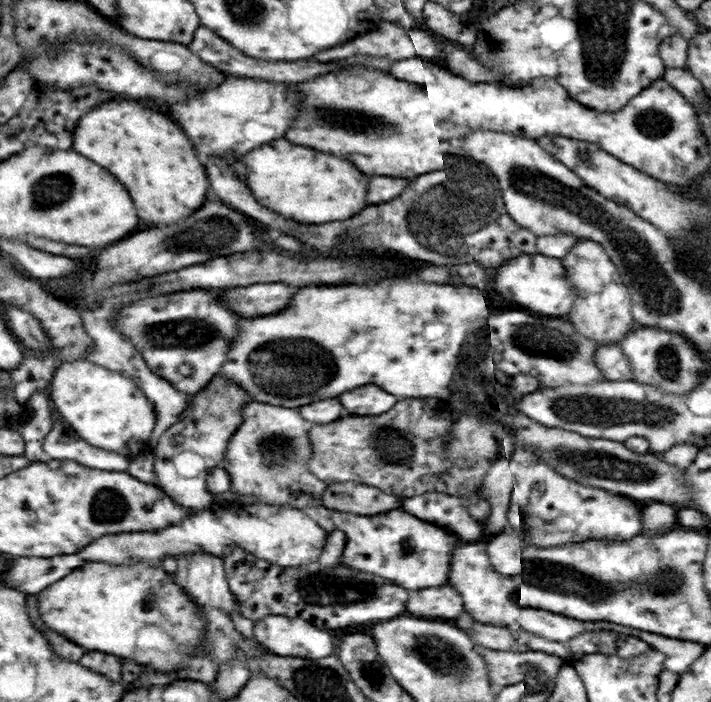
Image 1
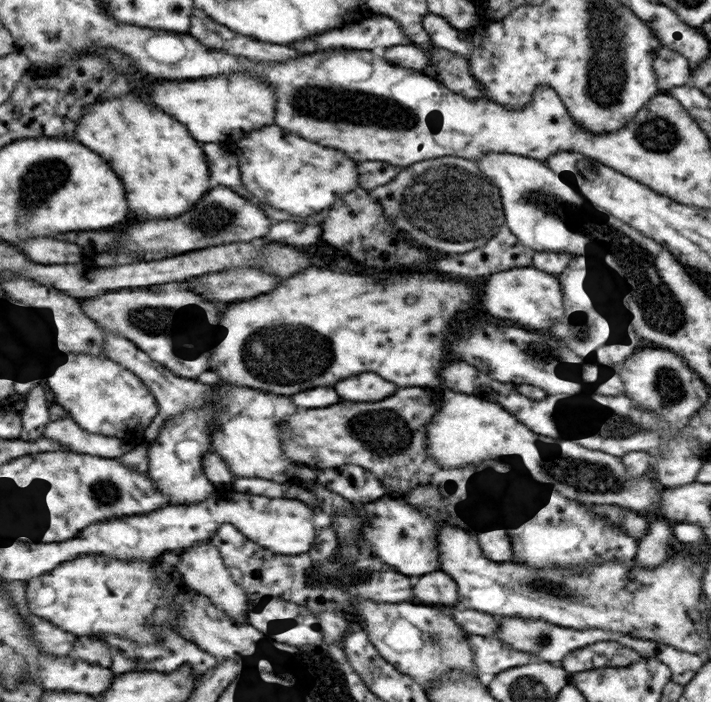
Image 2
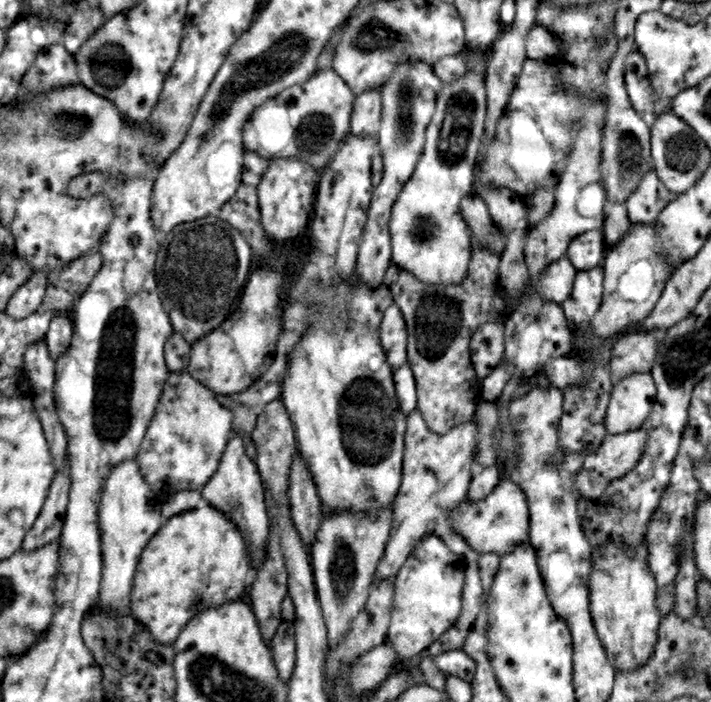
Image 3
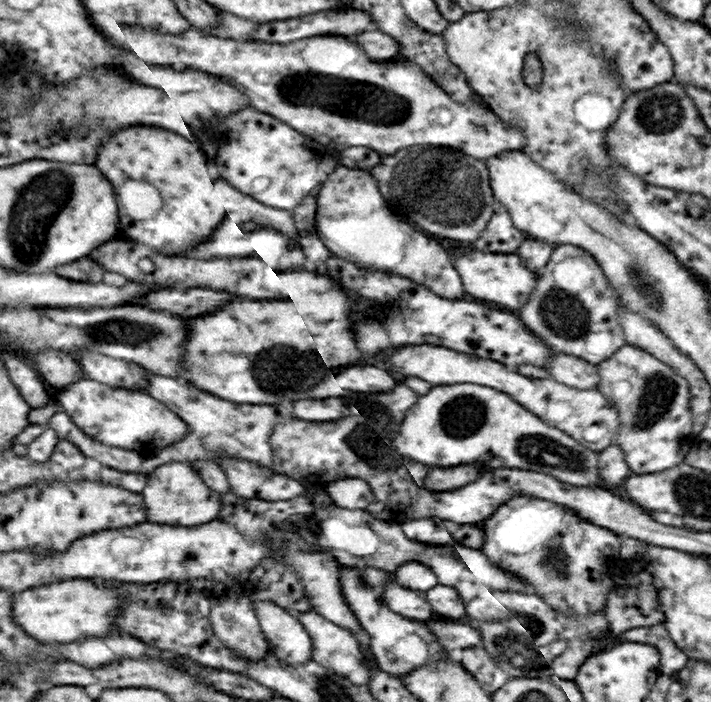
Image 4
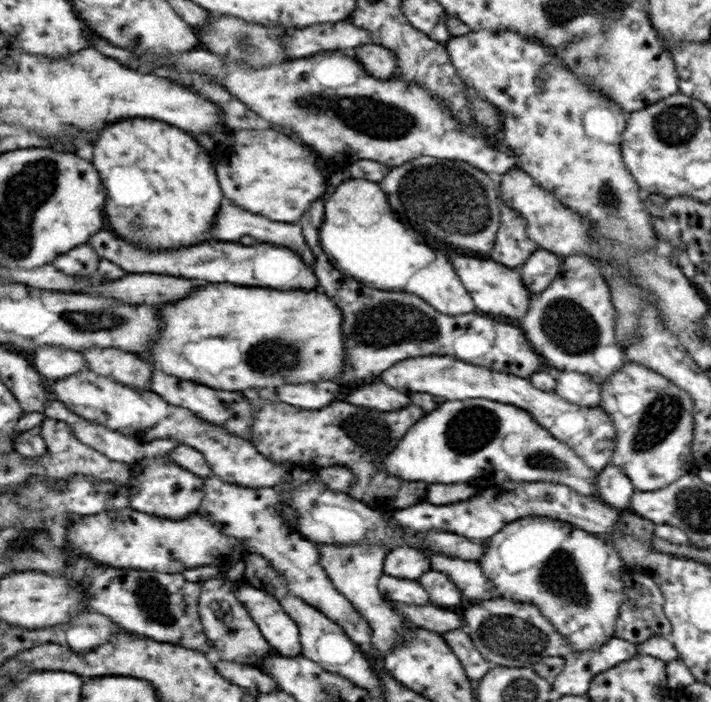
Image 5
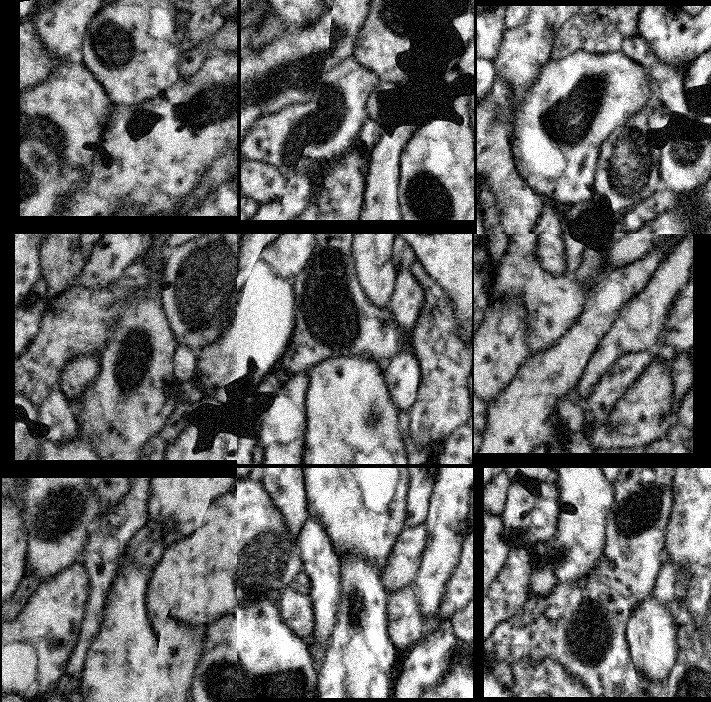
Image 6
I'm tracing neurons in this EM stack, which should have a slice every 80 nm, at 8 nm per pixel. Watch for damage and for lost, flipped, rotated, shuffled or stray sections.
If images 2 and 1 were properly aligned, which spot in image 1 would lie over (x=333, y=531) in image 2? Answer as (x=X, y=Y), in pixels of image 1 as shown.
(x=335, y=545)

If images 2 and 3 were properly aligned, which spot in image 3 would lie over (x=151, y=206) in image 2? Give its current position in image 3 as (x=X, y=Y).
(x=229, y=567)

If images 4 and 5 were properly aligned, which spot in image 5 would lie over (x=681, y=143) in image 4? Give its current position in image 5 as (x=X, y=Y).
(x=690, y=156)

